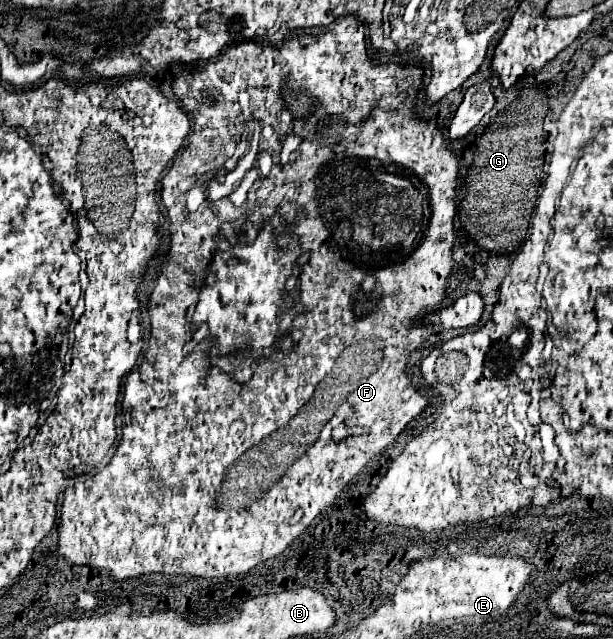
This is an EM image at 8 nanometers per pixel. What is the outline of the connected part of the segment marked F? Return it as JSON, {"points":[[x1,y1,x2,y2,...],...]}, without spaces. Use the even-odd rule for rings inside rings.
{"points":[[345,16,345,18,343,18,343,20,341,20,341,22,337,22,337,24,333,24,333,26,329,26,329,28,327,28,327,32,319,32,319,34,305,34,305,32,299,32,299,34,297,34,297,36,293,36,293,38,291,38,291,40,285,40,285,42,281,42,281,44,277,44,277,46,271,46,271,44,257,44,257,42,243,42,243,44,239,44,239,46,233,46,233,48,229,48,229,50,227,50,227,52,225,52,225,54,223,54,223,56,221,56,221,58,219,58,219,60,217,60,217,62,209,62,209,64,207,64,207,66,203,66,203,68,199,68,199,70,195,70,195,72,189,72,189,70,185,70,185,72,181,72,181,70,179,70,179,72,177,72,177,82,173,82,173,92,175,92,175,96,177,96,177,100,179,100,179,102,181,102,181,104,183,104,183,108,185,108,185,110,187,110,187,114,189,114,189,116,191,116,191,118,193,118,193,134,191,134,191,138,189,138,189,144,187,144,187,148,185,148,185,152,183,152,183,154,181,154,181,156,177,156,177,162,173,162,173,166,171,166,171,168,169,168,169,172,167,172,167,174,165,174,165,178,163,178,163,180,161,180,161,186,163,186,163,196,167,196,167,198,165,198,165,206,167,206,167,210,169,210,169,218,171,218,171,226,169,226,169,230,171,230,171,250,169,250,169,254,171,254,171,258,169,258,169,262,167,262,167,264,163,264,163,266,161,266,161,274,159,274,159,278,157,278,157,280,155,280,155,288,153,288,153,292,151,292,151,296,149,296,149,314,151,314,151,340,149,340,149,346,151,346,151,348,149,348,149,350,147,350,147,352,145,352,145,360,143,360,143,362,141,362,141,364,139,364,139,366,135,366,135,368,133,368,133,370,131,370,131,372,129,372,129,376,127,376,127,378,125,378,125,384,123,384,123,402,121,402,121,416,123,416,123,434,121,434,121,442,119,442,119,446,117,446,117,450,115,450,115,456,113,456,113,458,111,458,111,462,109,462,109,464,107,464,107,466,105,466,105,470,101,470,101,472,97,472,97,474,95,474,95,476,93,476,93,478,89,478,89,480,85,480,85,482,75,482,75,484,73,484,73,486,69,486,69,488,67,488,67,490,65,490,65,500,63,500,63,506,61,506,61,528,59,528,59,546,61,546,61,548,63,548,63,558,67,558,67,560,69,560,69,562,71,562,71,564,87,564,87,566,95,566,95,568,99,568,99,570,109,570,109,572,113,572,113,576,115,576,115,578,117,578,117,580,123,580,123,578,133,578,133,576,141,576,141,574,191,574,191,576,201,576,201,578,207,578,207,580,209,580,209,578,223,578,223,576,239,576,239,574,247,574,247,572,249,572,249,570,251,570,251,568,253,568,253,566,257,566,257,564,259,564,259,562,265,562,265,560,271,560,271,558,275,558,275,556,279,556,279,554,281,554,281,552,283,552,283,550,285,550,285,548,287,548,287,546,289,546,289,544,291,544,291,540,295,540,295,538,297,538,297,536,299,536,299,534,301,534,301,532,303,532,303,530,305,530,305,528,307,528,307,526,309,526,309,522,311,522,311,520,313,520,313,518,315,518,315,516,317,516,317,514,319,514,319,512,321,512,321,510,323,510,323,508,325,508,325,506,329,506,329,504,331,504,331,502,333,502,333,500,335,500,335,498,337,498,337,494,339,494,339,492,341,492,341,490,343,490,343,488,345,488,345,486,347,486,347,484,349,484,349,482,351,482,351,478,353,478,353,476,355,476,355,474,357,474,357,472,359,472,359,470,361,470,361,468,363,468,363,466,365,466,365,464,367,464,367,462,369,462,369,460,373,460,373,458,375,458,375,456,379,456,379,454,381,454,381,452,383,452,383,450,385,450,385,448,387,448,387,446,389,446,389,444,393,444,393,442,395,442,395,440,397,440,397,436,399,436,399,434,401,434,401,432,403,432,403,428,405,428,405,426,407,426,407,424,409,424,409,422,411,422,411,420,413,420,413,418,415,418,415,416,417,416,417,414,419,414,419,412,421,412,421,410,423,410,423,408,425,408,425,406,427,406,427,400,425,400,425,398,423,398,423,396,421,396,421,394,417,394,417,392,415,392,415,386,411,386,411,380,409,380,409,376,407,376,407,374,405,374,405,364,407,364,407,356,409,356,409,352,413,352,413,350,415,350,415,348,419,348,419,346,421,346,421,342,425,342,425,340,427,340,427,338,429,338,429,332,427,332,427,328,423,328,423,322,421,322,421,318,423,318,423,316,425,316,425,312,427,312,427,310,431,310,431,308,435,308,435,306,437,306,437,304,439,304,439,302,441,302,441,300,443,300,443,296,445,296,445,280,447,280,447,276,449,276,449,272,451,272,451,246,453,246,453,240,455,240,455,230,453,230,453,218,455,218,455,202,453,202,453,198,455,198,455,186,457,186,457,182,455,182,455,180,457,180,457,156,455,156,455,154,445,154,445,140,443,140,443,136,441,136,441,132,439,132,439,128,437,128,437,126,435,126,435,122,432,122,432,121,435,121,435,120,428,120,428,121,426,121,426,120,421,120,421,119,420,119,420,118,419,118,419,115,418,115,418,111,417,111,417,110,416,110,416,109,415,109,415,106,416,106,416,102,417,102,417,98,416,98,416,97,417,97,417,96,416,96,416,95,417,95,417,94,418,94,418,93,417,93,417,92,416,92,416,91,415,91,415,88,417,88,417,86,419,86,419,84,421,84,421,82,419,82,419,78,421,78,421,74,423,74,423,72,421,72,421,70,419,70,419,68,417,68,417,66,399,66,399,64,379,64,379,66,375,66,375,64,371,64,371,60,369,60,369,58,367,58,367,50,365,50,365,28,363,28,363,24,361,24,361,22,359,22,359,20,357,20,357,18,353,18,353,16],[241,88,245,88,245,90,249,90,249,88,253,88,253,90,255,90,255,92,253,92,253,94,249,94,249,98,255,98,255,94,261,94,261,98,255,98,255,104,259,104,259,106,257,106,257,108,269,108,269,118,257,118,257,114,253,114,253,118,249,118,249,126,251,126,251,124,255,124,255,122,267,122,267,120,273,120,273,122,275,122,275,128,277,128,277,132,285,132,285,128,289,128,289,130,291,130,291,132,293,132,293,134,297,134,297,136,299,136,299,138,301,138,301,144,299,144,299,146,297,146,297,150,295,150,295,152,293,152,293,160,291,160,291,162,289,162,289,164,283,164,283,166,281,166,281,162,277,162,277,160,279,160,279,154,281,154,281,148,277,148,277,150,275,150,275,152,273,152,273,160,275,160,275,162,273,162,273,170,271,170,271,176,269,176,269,178,267,178,267,180,265,180,265,182,263,182,263,190,261,190,261,192,257,192,257,196,259,196,259,198,255,198,255,200,257,200,257,202,259,202,259,204,255,204,255,208,253,208,253,212,251,212,251,214,245,214,245,222,243,222,243,224,241,224,241,228,249,228,249,226,261,226,261,222,259,222,259,220,255,220,255,216,275,216,275,212,279,212,279,218,281,218,281,234,283,234,283,236,291,236,291,234,297,234,297,236,301,236,301,250,303,250,303,254,307,254,307,264,299,264,299,262,297,262,297,266,295,266,295,268,297,268,297,272,301,272,301,276,297,276,297,294,299,294,299,292,301,292,301,306,303,306,303,310,301,310,301,312,297,312,297,316,295,316,295,318,293,318,293,328,291,328,291,332,289,332,289,336,291,336,291,344,289,344,289,337,288,337,288,335,287,335,287,332,288,332,288,331,289,331,289,327,290,327,290,326,291,326,291,323,292,323,292,316,293,316,293,315,294,315,294,314,293,314,293,313,294,313,294,310,292,310,292,309,291,309,291,312,288,312,288,313,282,313,282,314,280,314,280,315,279,315,279,316,278,316,278,318,277,318,277,310,279,310,279,306,281,306,281,298,283,298,283,296,285,296,285,294,287,294,287,292,289,292,289,286,287,286,287,284,285,284,285,282,287,282,287,278,289,278,289,276,291,276,291,274,293,274,293,264,295,264,295,260,297,260,297,256,299,256,299,254,301,254,301,252,299,252,299,250,297,250,297,252,289,252,289,250,285,250,285,252,279,252,279,250,277,250,277,248,285,248,285,246,283,246,283,244,281,244,281,242,279,242,279,238,277,238,277,246,271,246,271,232,273,232,273,228,265,228,265,230,261,230,261,232,259,232,259,236,257,236,257,240,255,240,255,242,253,242,253,244,251,244,251,246,247,246,247,244,245,244,245,242,243,242,243,238,241,238,241,240,239,240,239,242,237,242,237,244,235,244,235,252,233,252,233,256,231,256,231,254,227,254,227,252,217,252,217,258,215,258,215,262,213,262,213,242,217,242,217,240,219,240,219,236,217,236,217,234,221,234,221,232,219,232,219,230,221,230,221,226,223,226,223,224,225,224,225,222,235,222,235,220,237,220,237,218,241,218,241,214,239,214,239,212,237,212,237,210,235,210,235,206,233,206,233,204,231,204,231,202,229,202,229,200,221,200,221,202,203,202,203,204,201,204,201,206,199,206,199,210,197,210,197,212,189,212,189,210,187,210,187,208,185,208,185,198,183,198,183,196,185,196,185,192,187,192,187,190,189,190,189,188,193,188,193,186,203,186,203,184,207,184,207,182,213,182,213,180,219,180,219,182,221,182,221,176,223,176,223,168,225,168,225,162,227,162,227,150,235,150,235,140,241,140,241,138,243,138,243,132,245,132,245,126,247,126,247,122,245,122,245,116,243,116,243,112,241,112,241,104,239,104,239,90,241,90],[297,154,305,154,305,166,297,166,297,164,295,164,295,156,297,156],[205,274,207,274,207,280,205,280,205,288,203,288,203,290,201,290,201,296,199,296,199,304,197,304,197,308,195,308,195,314,193,314,193,330,195,330,195,328,197,328,197,324,201,324,201,322,209,322,209,327,208,327,208,324,207,324,207,323,202,323,202,324,201,324,201,326,200,326,200,328,199,328,199,329,198,329,198,330,197,330,197,331,196,331,196,333,195,333,195,334,194,334,194,337,192,337,192,338,189,338,189,339,188,339,188,340,186,340,186,341,185,341,185,344,184,344,184,347,183,347,183,348,169,348,169,318,167,318,167,316,165,316,165,312,169,312,169,310,163,310,163,308,157,308,157,316,155,316,155,312,153,312,153,310,155,310,155,306,167,306,167,308,169,308,169,306,171,306,171,298,191,298,191,292,193,292,193,290,199,290,199,288,201,288,201,286,203,286,203,278,205,278],[275,318,277,318,277,321,278,321,278,326,279,326,279,329,278,329,278,330,279,330,279,331,278,331,278,334,277,334,277,339,276,339,276,342,275,342,275,343,274,343,274,345,273,345,273,346,271,346,271,347,268,347,268,348,265,348,265,346,269,346,269,344,271,344,271,342,273,342,273,336,275,336,275,332,277,332,277,322,275,322],[209,328,211,328,211,334,215,334,215,336,219,336,219,354,227,354,227,352,231,352,231,350,237,350,237,348,243,348,243,346,245,346,245,342,241,342,241,340,239,340,239,338,241,338,241,334,245,334,245,332,251,332,251,340,253,340,253,346,255,346,255,348,265,348,265,349,263,349,263,350,258,350,258,349,255,349,255,348,252,348,252,349,248,349,248,352,250,352,250,353,252,353,252,354,253,354,253,356,255,356,255,357,256,357,256,356,259,356,259,358,255,358,255,360,253,360,253,366,251,366,251,368,253,368,253,372,252,372,252,370,251,370,251,368,244,368,244,369,243,369,243,370,242,370,242,372,240,372,240,371,236,371,236,372,235,372,235,374,225,374,225,372,223,372,223,370,219,370,219,368,211,368,211,366,209,366,209,360,205,360,205,354,207,354,207,350,209,350,209,340,207,340,207,337,209,337,209,338,213,338,213,339,214,339,214,340,213,340,213,342,214,342,214,347,213,347,213,351,216,351,216,353,217,353,217,352,218,352,218,348,217,348,217,338,216,338,216,337,214,337,214,336,211,336,211,334,210,334,210,330,209,330],[341,422,345,422,345,424,347,424,347,426,361,426,361,428,365,428,365,432,363,432,363,434,333,434,333,430,335,430,335,428,337,428,337,426,339,426,339,424,341,424],[193,434,209,434,209,442,221,442,221,456,219,456,219,454,193,454,193,448,191,448,191,444,187,444,187,448,185,448,185,446,183,446,183,440,185,440,185,438,189,438,189,440,193,440]]}

